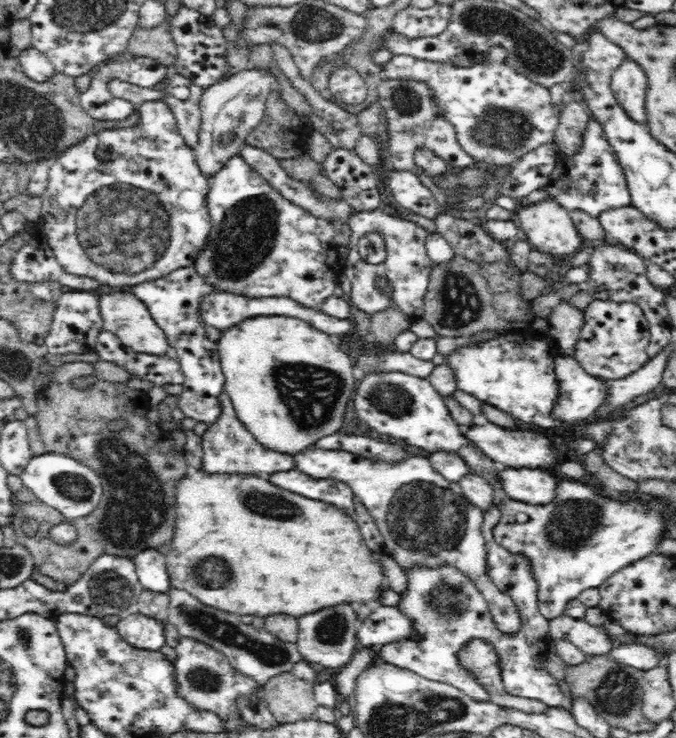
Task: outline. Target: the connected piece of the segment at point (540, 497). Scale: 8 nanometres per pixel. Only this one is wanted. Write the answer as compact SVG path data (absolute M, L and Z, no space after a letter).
M501 467L496 472L500 489L510 499L544 507L552 502L558 480L538 468Z

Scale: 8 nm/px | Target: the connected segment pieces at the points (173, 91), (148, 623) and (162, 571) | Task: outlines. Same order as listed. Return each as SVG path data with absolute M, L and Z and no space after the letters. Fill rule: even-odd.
M171 72L160 89L164 91L163 100L172 109L182 137L190 149L196 149L201 126L199 102L204 88L194 85L180 74Z
M125 614L115 630L132 647L143 651L160 651L166 645L165 623L144 614Z
M152 549L144 550L132 559L140 584L147 591L166 594L172 588L164 555Z

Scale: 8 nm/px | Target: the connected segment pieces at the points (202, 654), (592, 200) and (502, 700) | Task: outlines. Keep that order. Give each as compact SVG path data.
M180 637L175 647L175 694L182 698L195 710L210 712L226 720L228 716L236 714L236 698L240 694L250 694L258 688L258 683L250 677L244 678L229 662L222 652L202 643L196 639Z
M588 120L583 135L583 144L578 154L572 156L558 155L556 166L547 184L542 188L547 191L558 204L571 210L582 210L594 217L611 208L631 205L631 196L627 187L626 177L619 166L618 157L611 150L602 125L598 121Z
M472 638L464 648L458 651L460 665L474 677L488 693L488 702L506 708L522 711L526 714L541 713L546 710L544 702L506 694L501 677L499 656L489 642Z

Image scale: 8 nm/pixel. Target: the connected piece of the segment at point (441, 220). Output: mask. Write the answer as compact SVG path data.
M442 211L433 219L436 233L452 247L454 254L480 263L509 260L506 247L495 241L472 221L446 215Z

